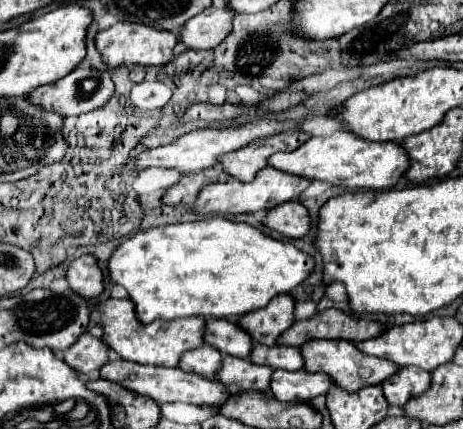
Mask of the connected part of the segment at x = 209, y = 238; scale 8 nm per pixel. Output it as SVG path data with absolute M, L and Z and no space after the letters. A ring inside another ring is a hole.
M227 218L181 222L137 232L121 242L109 260L113 282L121 284L129 292L129 298L137 304L137 318L143 324L153 320L177 320L185 316L239 320L241 316L267 306L277 294L291 292L309 278L313 268L315 260L297 250L293 244L285 244L245 222L231 222Z

